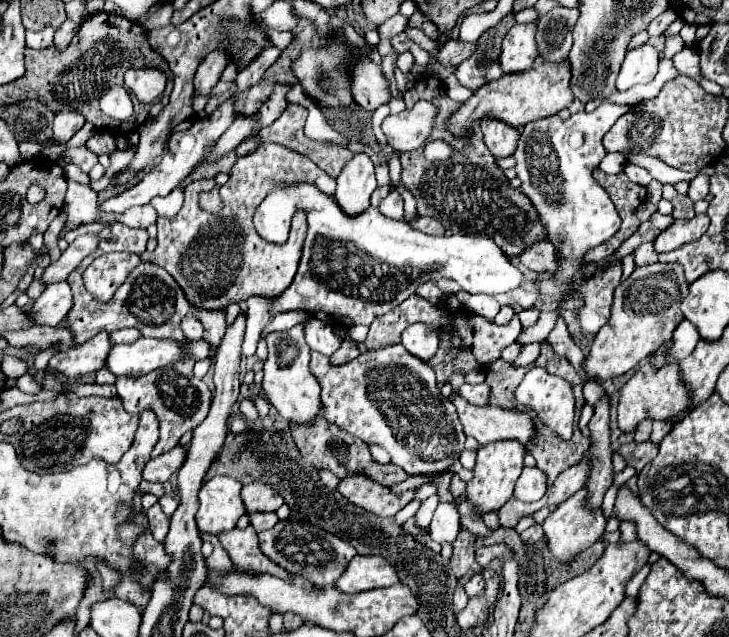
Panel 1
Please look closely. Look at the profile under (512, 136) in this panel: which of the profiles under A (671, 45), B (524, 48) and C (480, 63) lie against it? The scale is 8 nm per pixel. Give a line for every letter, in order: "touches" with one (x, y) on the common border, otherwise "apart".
A: apart
B: apart
C: apart

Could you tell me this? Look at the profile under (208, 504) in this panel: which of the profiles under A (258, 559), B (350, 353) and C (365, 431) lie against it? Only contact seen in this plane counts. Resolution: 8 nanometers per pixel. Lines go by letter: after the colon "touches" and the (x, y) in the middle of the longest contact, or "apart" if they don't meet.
A: touches (226, 531)
B: apart
C: apart

